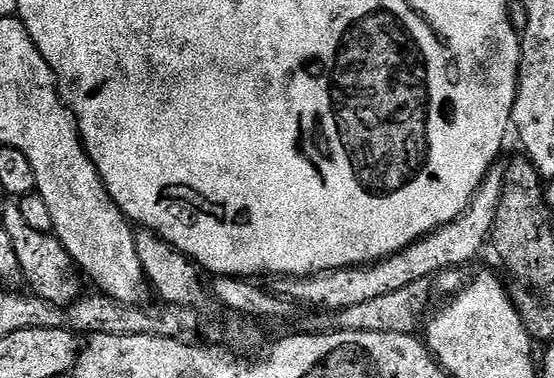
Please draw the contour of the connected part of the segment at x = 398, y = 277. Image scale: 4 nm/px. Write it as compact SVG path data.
M494 165L480 183L467 209L457 219L442 225L429 235L422 236L397 255L363 267L340 267L336 271L323 271L320 275L309 275L307 279L284 277L277 282L280 284L274 287L275 294L297 305L305 303L308 307L316 307L312 309L335 313L342 309L350 309L350 305L358 305L361 301L371 301L373 297L383 297L385 293L406 289L406 285L414 285L414 281L432 279L439 271L448 271L451 267L464 267L479 257L480 250L486 247L492 238L492 226L498 213L503 184L503 170Z

